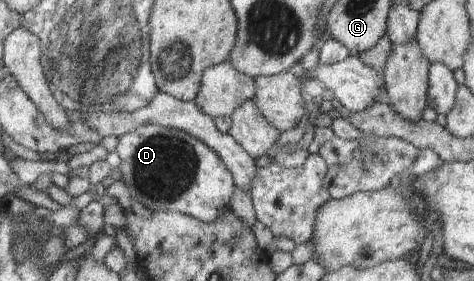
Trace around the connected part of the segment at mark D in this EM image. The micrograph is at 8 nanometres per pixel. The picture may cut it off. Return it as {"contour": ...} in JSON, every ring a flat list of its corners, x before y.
{"contour":[[150,124,136,127,129,133,119,135,118,139,119,143,115,151,120,157,121,179,128,187,131,198,146,205,152,213,179,212,209,223,226,209,232,211,229,204,236,187,232,173,218,153,206,146,206,143,199,138,183,130]]}

